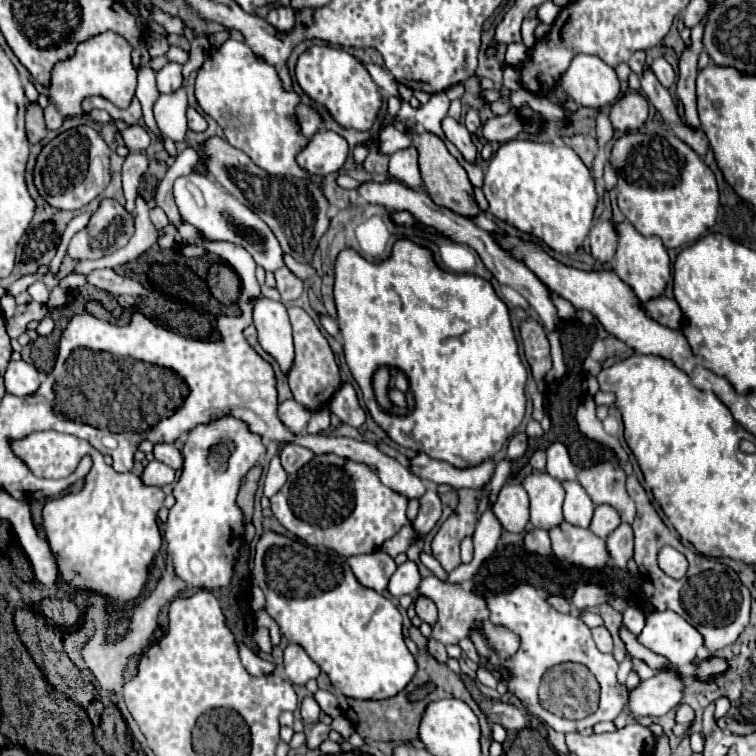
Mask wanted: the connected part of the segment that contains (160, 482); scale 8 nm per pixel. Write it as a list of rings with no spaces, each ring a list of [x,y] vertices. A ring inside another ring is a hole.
[[[153,460],[143,470],[143,482],[151,486],[165,486],[175,482],[175,470],[159,460]]]

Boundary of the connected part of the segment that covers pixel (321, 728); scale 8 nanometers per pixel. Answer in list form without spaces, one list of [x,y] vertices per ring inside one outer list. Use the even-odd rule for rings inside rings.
[[[317,722],[315,726],[313,726],[313,730],[307,734],[307,740],[305,740],[305,746],[309,748],[309,750],[315,750],[315,748],[319,748],[319,744],[323,742],[323,740],[327,740],[327,734],[329,734],[329,726],[325,726],[323,722]]]

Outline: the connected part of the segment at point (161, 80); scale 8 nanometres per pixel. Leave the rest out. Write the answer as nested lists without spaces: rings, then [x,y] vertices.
[[[169,62],[157,72],[157,88],[161,94],[169,94],[169,92],[177,90],[181,86],[181,82],[183,82],[181,64],[177,64],[177,62]]]

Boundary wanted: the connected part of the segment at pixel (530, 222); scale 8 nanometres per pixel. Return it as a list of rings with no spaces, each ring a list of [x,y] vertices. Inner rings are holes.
[[[509,140],[499,146],[485,172],[483,194],[489,202],[489,212],[493,216],[505,220],[517,230],[541,240],[555,252],[563,254],[573,254],[583,244],[585,236],[591,230],[593,212],[599,200],[589,168],[569,146],[555,146],[549,142],[531,142],[531,140]]]

